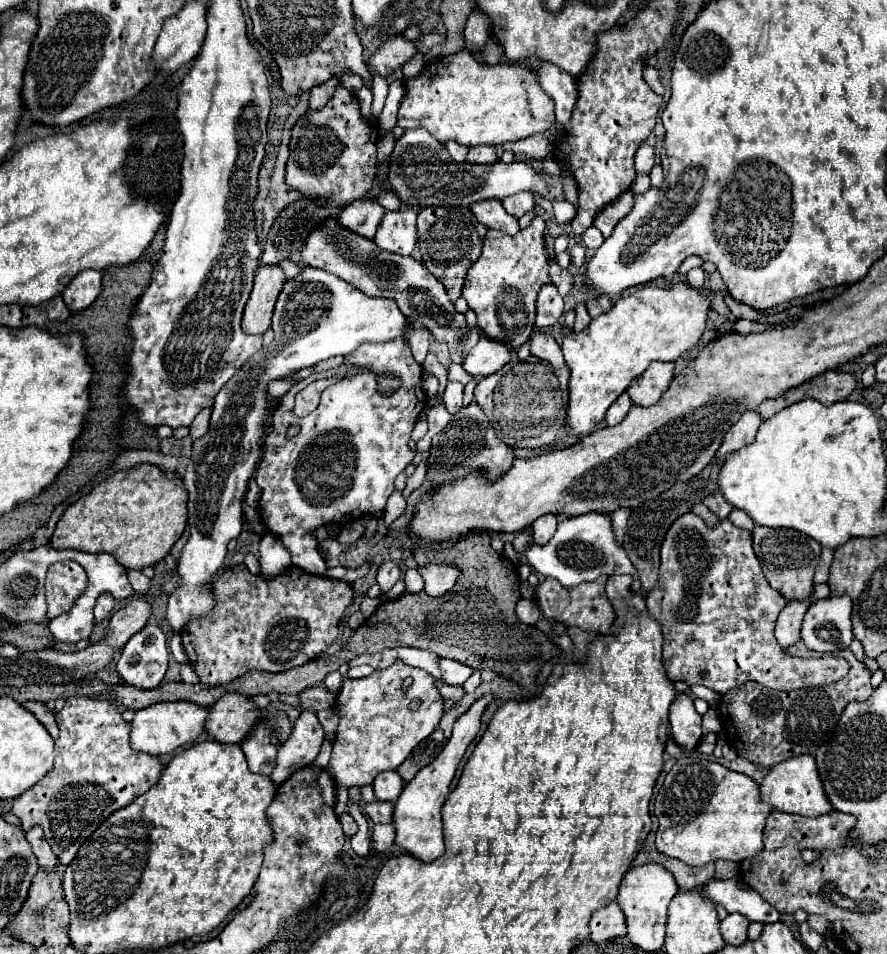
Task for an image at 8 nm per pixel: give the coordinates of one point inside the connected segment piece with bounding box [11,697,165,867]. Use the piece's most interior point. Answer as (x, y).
(95, 773)

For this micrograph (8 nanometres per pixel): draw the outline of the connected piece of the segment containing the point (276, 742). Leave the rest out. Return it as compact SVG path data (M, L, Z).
M267 713L265 719L253 729L255 733L249 735L243 743L241 749L247 757L249 771L259 773L259 775L271 775L271 767L275 765L275 755L279 747L289 739L291 735L291 723L287 715L279 713Z

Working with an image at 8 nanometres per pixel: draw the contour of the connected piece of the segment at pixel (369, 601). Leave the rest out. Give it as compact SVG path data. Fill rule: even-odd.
M364 597L362 600L363 601L360 604L360 611L363 613L365 619L368 619L382 603L382 600L379 598Z

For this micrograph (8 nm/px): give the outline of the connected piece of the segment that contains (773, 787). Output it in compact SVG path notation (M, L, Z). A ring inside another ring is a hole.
M797 755L797 757L785 759L785 761L773 765L767 771L763 783L759 785L759 795L761 795L763 803L767 803L779 811L797 813L797 815L805 815L805 817L819 817L833 809L829 799L825 797L821 779L817 775L815 759L811 755Z

